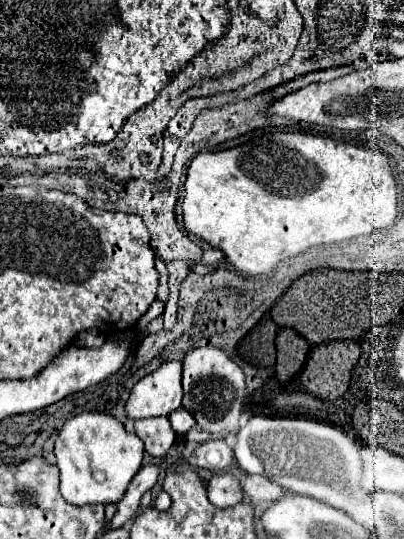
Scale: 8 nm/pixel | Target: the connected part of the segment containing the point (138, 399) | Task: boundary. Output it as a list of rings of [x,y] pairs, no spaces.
[[[169,361],[131,389],[125,413],[133,421],[145,417],[167,417],[181,407],[181,397],[181,363]]]

